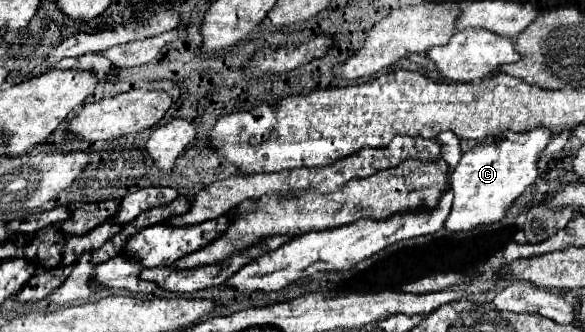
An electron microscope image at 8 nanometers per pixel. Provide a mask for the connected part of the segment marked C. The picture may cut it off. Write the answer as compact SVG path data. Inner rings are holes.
M537 128L525 134L505 132L505 136L491 144L479 144L461 156L461 162L451 174L453 206L445 220L447 232L469 232L483 224L495 224L505 218L515 200L537 178L537 156L549 144L551 134Z

